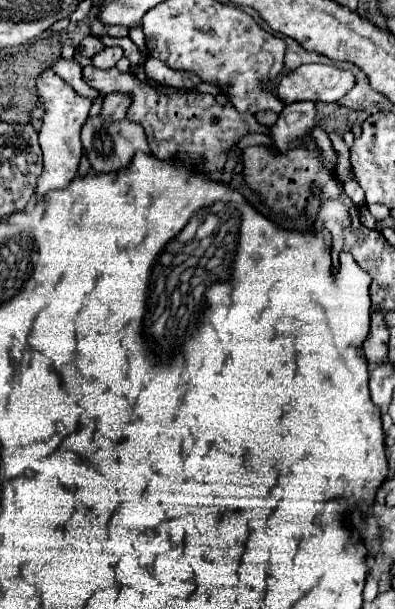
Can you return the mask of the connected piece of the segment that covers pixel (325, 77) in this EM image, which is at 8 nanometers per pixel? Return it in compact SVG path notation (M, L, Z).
M302 65L282 77L278 93L282 103L334 103L340 101L354 87L354 83L356 79L350 71L338 69L334 65Z

